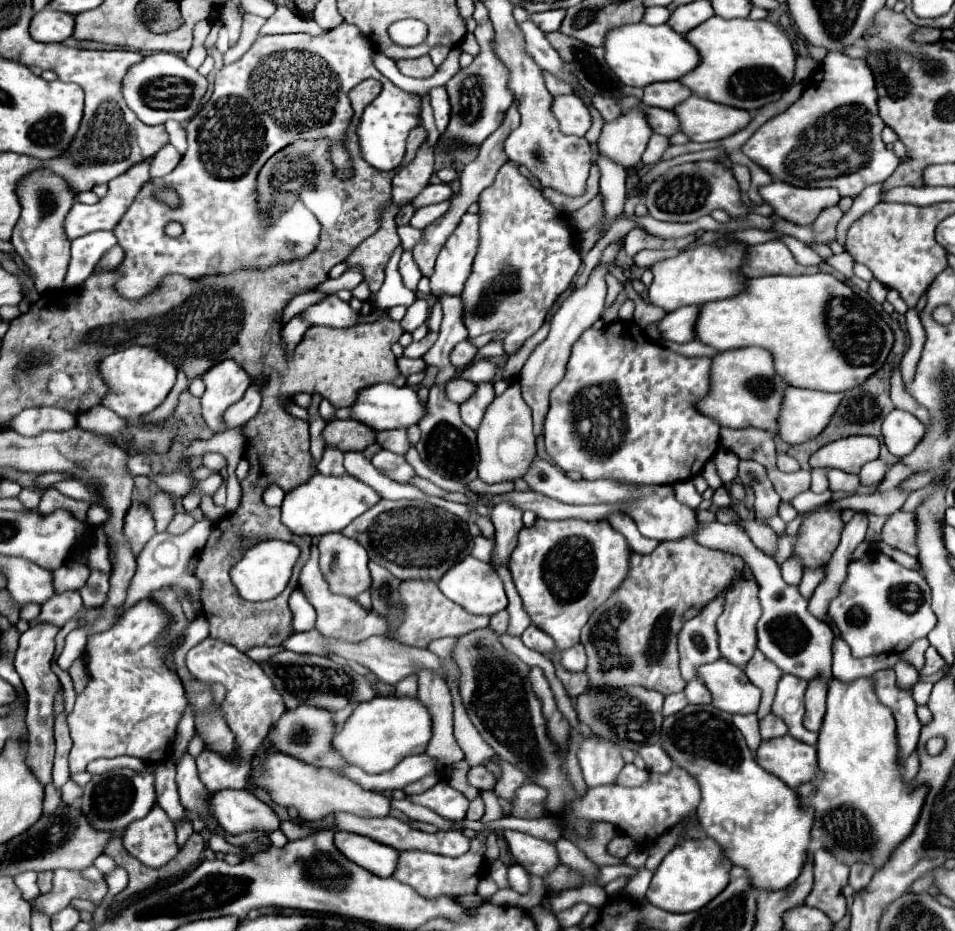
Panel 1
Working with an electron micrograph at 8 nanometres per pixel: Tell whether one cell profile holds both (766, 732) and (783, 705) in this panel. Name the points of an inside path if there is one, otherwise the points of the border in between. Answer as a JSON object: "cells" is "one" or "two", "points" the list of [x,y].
{"cells":"two","points":[[772,712],[774,716],[781,718],[786,723],[786,726],[788,727],[788,734]]}

